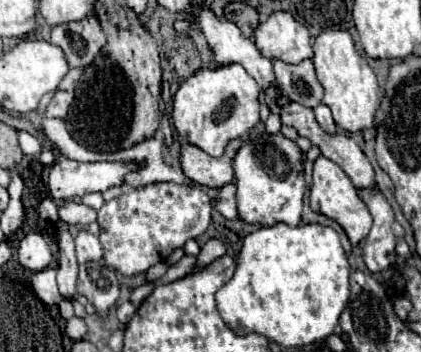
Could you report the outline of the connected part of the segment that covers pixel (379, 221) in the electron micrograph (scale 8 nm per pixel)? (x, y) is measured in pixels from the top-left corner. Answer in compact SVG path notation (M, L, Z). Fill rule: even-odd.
M377 187L359 189L359 195L373 217L373 225L363 247L363 261L369 267L369 271L377 273L397 261L395 235L391 231L391 223L395 221L395 217L389 201L381 195Z

